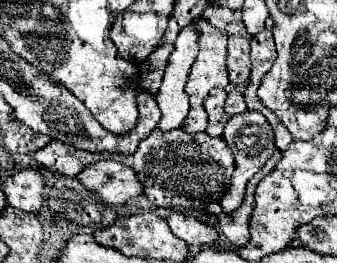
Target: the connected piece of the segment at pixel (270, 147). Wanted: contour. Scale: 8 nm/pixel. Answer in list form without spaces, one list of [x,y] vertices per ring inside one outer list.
[[[247,111],[243,115],[233,115],[227,125],[225,125],[225,131],[223,131],[223,139],[227,141],[229,149],[233,151],[233,157],[235,157],[235,171],[231,175],[231,185],[227,189],[227,193],[219,199],[219,205],[225,213],[233,213],[239,209],[239,205],[243,203],[243,197],[245,197],[245,185],[247,181],[267,163],[267,159],[273,155],[275,151],[275,145],[273,145],[273,129],[271,125],[267,123],[267,119],[257,113],[257,111]]]

